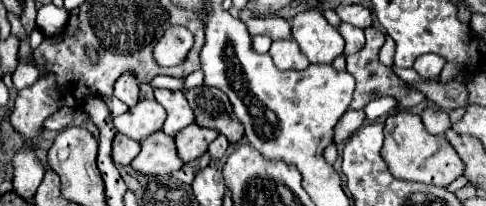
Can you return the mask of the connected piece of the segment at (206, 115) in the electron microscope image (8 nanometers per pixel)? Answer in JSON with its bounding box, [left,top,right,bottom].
[186,86,244,142]

